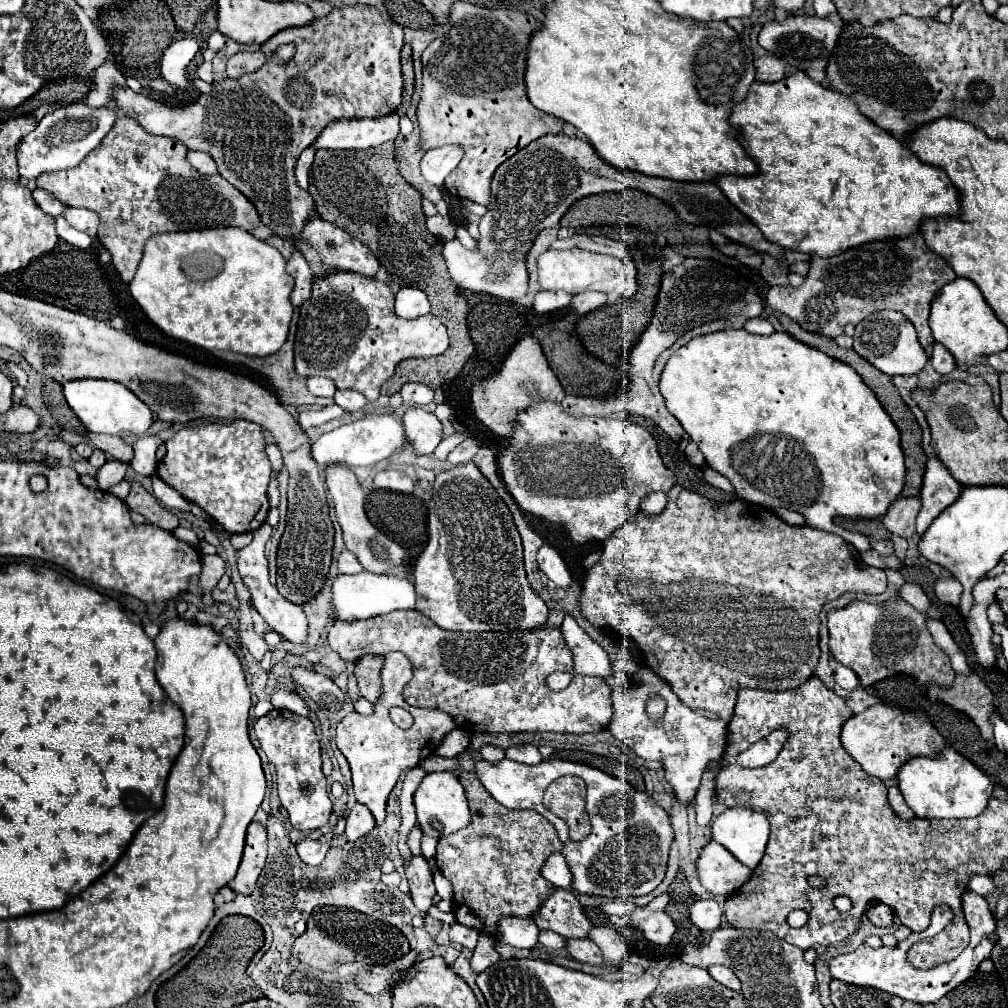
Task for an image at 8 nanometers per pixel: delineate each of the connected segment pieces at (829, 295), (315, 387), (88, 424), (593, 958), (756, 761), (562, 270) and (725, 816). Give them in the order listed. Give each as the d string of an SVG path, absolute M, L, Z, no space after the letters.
M919 233L851 247L835 257L811 255L809 273L799 287L771 287L767 301L773 309L789 315L803 329L825 337L839 337L845 325L859 325L865 317L893 309L903 313L917 329L923 347L933 345L927 325L929 305L937 291L955 279L953 269L937 253L929 251Z
M311 377L311 379L307 379L307 387L309 387L309 391L313 395L319 395L319 397L333 397L333 393L337 391L333 381L325 379L325 377Z
M73 379L63 383L63 395L73 409L73 413L79 417L81 425L87 431L93 433L105 433L105 435L143 435L151 423L153 415L151 409L139 401L127 387L115 383L115 381L101 381L101 379Z
M567 939L565 941L565 951L581 961L581 963L589 963L589 965L607 965L605 957L601 953L601 949L591 941L591 939Z
M779 727L775 731L771 731L767 737L763 737L761 741L757 741L755 745L751 745L747 751L737 755L737 762L746 768L759 768L769 765L771 761L775 761L775 757L779 755L779 751L783 749L785 741L789 739L789 731L785 727Z
M567 249L567 251L545 251L537 259L539 283L541 289L549 291L567 291L571 295L583 291L601 291L609 297L623 297L627 293L627 265L613 255L583 251L583 249Z
M729 807L711 823L713 839L749 869L755 869L765 853L769 821L761 811L749 807Z

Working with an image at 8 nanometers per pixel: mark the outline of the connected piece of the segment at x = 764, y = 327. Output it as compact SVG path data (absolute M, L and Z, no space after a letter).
M755 317L755 319L747 319L745 329L757 335L771 335L775 331L775 327L765 319L765 317Z

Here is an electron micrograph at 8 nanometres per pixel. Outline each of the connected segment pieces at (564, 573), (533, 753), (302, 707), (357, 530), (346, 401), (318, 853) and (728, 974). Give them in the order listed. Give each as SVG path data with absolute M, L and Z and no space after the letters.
M543 545L537 553L537 563L539 569L559 587L559 589L569 589L571 587L571 575L561 559L561 555L551 547L551 545Z
M515 745L505 751L505 757L517 761L517 763L527 763L527 765L537 765L541 763L541 755L535 745Z
M275 691L273 695L271 695L271 703L273 703L273 707L275 709L289 709L289 711L293 711L293 713L297 713L297 715L303 715L303 717L311 717L309 713L309 705L297 695L297 693L293 693L293 691Z
M333 463L333 465L325 467L325 483L327 483L327 489L329 489L329 493L333 497L333 503L335 503L335 513L337 513L337 521L343 529L345 547L357 555L357 559L365 567L365 571L371 571L371 573L393 571L393 567L397 567L403 561L403 555L405 555L403 547L397 545L395 541L391 541L387 535L383 535L379 529L375 529L369 523L369 519L363 511L365 493L361 489L355 473L341 463Z
M337 391L333 401L335 401L335 405L339 405L341 409L345 409L349 413L359 413L367 403L367 399L363 395L359 395L357 391Z
M303 839L303 841L297 843L297 855L307 865L319 865L323 861L327 849L329 849L327 843L313 841L313 839Z
M715 965L715 967L709 967L707 971L709 971L709 975L711 975L717 983L721 983L721 985L733 989L733 991L741 991L741 981L735 977L735 973L733 973L731 969L721 967L721 965Z

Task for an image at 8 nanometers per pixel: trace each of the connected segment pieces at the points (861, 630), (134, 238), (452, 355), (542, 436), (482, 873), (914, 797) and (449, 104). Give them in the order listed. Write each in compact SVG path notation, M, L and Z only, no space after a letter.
M853 601L851 605L847 605L845 609L839 611L829 611L827 613L827 627L829 627L829 649L831 655L845 667L853 669L859 677L859 683L863 687L873 685L879 679L891 677L895 673L907 673L913 675L915 679L921 681L921 685L925 685L927 681L935 681L943 687L951 685L951 681L955 679L955 671L951 669L949 657L937 647L935 653L935 643L933 637L929 635L929 631L925 629L925 617L923 613L915 611L909 603L905 601L897 601L897 603L889 603L889 605L871 605L865 601Z
M117 119L103 143L77 167L43 173L37 187L55 195L67 207L87 207L99 213L99 241L109 249L113 267L127 283L133 279L145 241L165 231L189 231L207 227L241 227L257 239L269 239L269 227L255 227L261 217L255 205L219 173L201 175L185 159L185 145L171 137L147 133L137 121Z
M387 141L367 151L317 151L309 171L309 195L315 201L319 217L367 245L381 265L387 267L395 283L423 289L431 303L431 313L447 327L451 339L449 349L443 355L427 357L423 361L399 363L395 375L383 385L381 393L393 395L407 381L423 381L437 389L443 381L455 379L475 349L467 331L469 305L457 293L457 285L447 273L441 255L443 243L425 227L419 191L397 173L395 145Z
M541 401L517 413L513 433L505 437L505 445L497 459L501 479L519 509L551 525L559 525L575 545L605 541L613 531L635 517L643 497L653 491L669 493L673 487L673 471L663 465L657 441L641 425L629 423L627 419L573 417L553 401Z
M463 771L459 781L469 799L471 823L465 829L439 839L435 861L439 871L455 885L455 919L481 933L495 935L495 923L499 917L529 917L539 909L543 897L551 893L553 885L541 877L541 867L553 851L561 849L561 841L557 839L553 825L539 813L499 805L485 791L475 773Z
M945 749L939 759L929 757L915 757L907 761L897 775L899 789L905 797L905 803L915 811L921 819L967 819L977 817L985 811L991 791L995 783L977 769L969 759L965 759L955 749Z
M455 1L447 23L441 27L441 33L423 51L423 91L417 105L417 123L421 131L419 149L425 153L443 145L463 147L465 155L461 163L444 183L453 196L475 201L479 205L489 205L489 185L495 169L531 141L547 133L561 133L563 121L529 105L523 85L527 37L537 27L539 21L521 11L487 9L465 1Z

